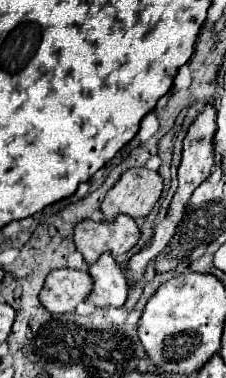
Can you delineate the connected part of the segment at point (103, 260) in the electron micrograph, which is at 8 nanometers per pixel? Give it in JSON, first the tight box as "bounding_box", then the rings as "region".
{"bounding_box":[89,252,127,306],"region":[[[103,252],[95,264],[89,266],[93,290],[89,302],[97,306],[123,306],[127,300],[127,282],[123,270],[109,252]]]}

